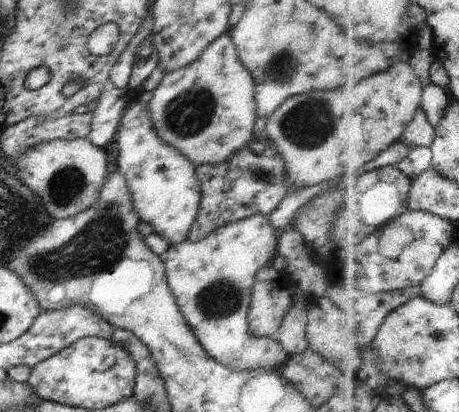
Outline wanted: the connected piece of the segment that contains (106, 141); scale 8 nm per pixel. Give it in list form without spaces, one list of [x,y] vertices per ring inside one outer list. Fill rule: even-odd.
[[[126,88],[104,89],[98,96],[97,107],[91,111],[91,130],[87,135],[96,147],[107,149],[112,144],[127,108],[126,97],[129,92]]]

